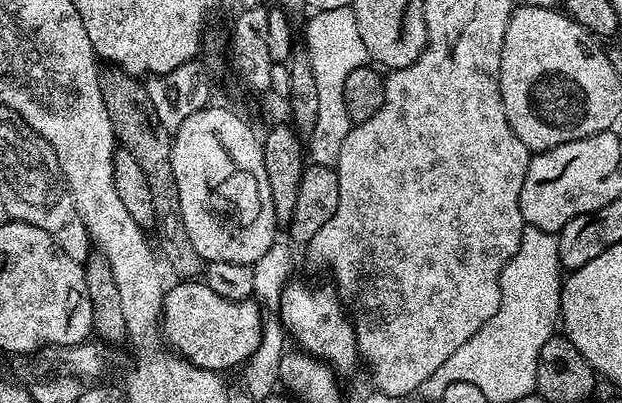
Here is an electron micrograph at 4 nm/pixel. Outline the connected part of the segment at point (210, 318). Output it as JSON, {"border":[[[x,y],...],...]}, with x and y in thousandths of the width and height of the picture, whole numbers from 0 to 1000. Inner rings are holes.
{"border":[[[294,690],[267,717],[262,730],[262,789],[259,821],[267,851],[294,891],[338,923],[363,926],[363,913],[376,903],[391,908],[415,864],[420,849],[424,777],[408,742],[370,744],[355,739],[355,730],[342,730],[336,710],[314,690]]]}

